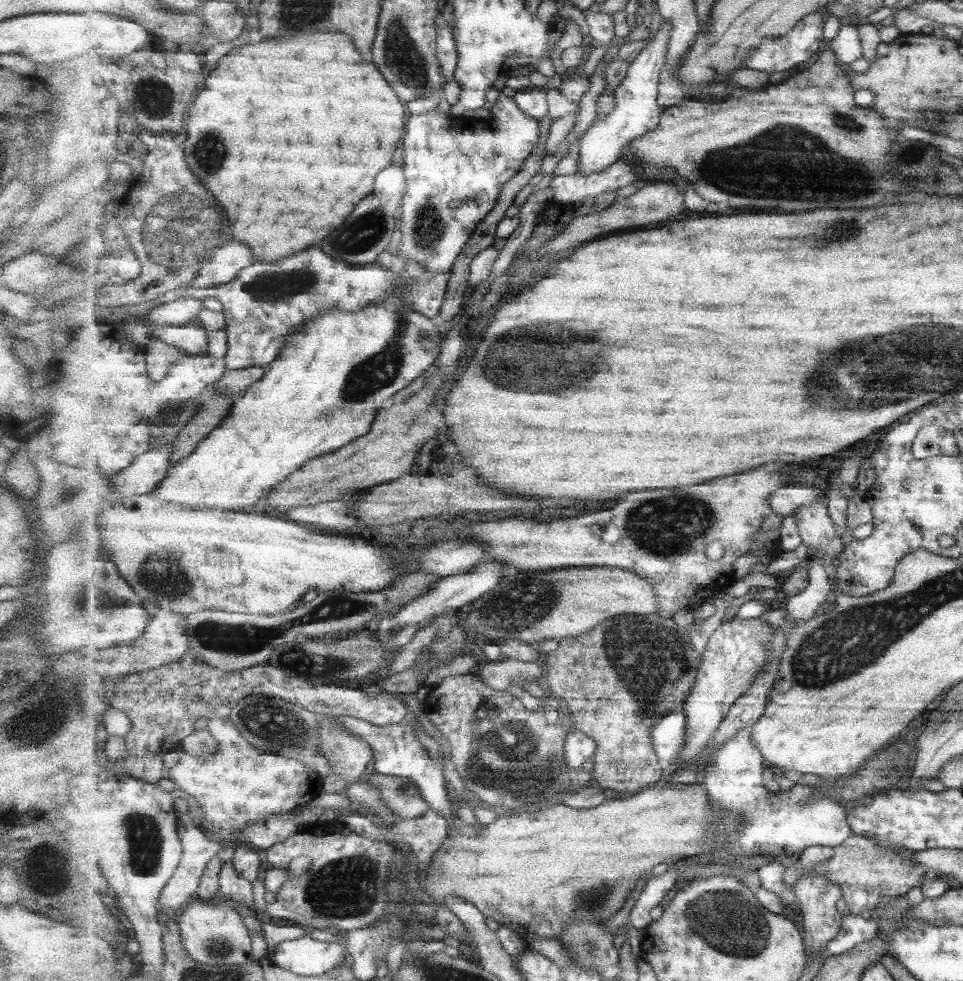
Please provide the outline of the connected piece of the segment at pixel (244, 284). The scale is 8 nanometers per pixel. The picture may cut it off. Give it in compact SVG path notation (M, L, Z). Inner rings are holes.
M307 248L303 252L286 256L277 262L256 262L253 266L243 269L235 280L213 288L189 290L189 296L197 300L205 300L205 298L213 296L226 307L227 325L224 329L228 338L228 352L224 359L228 370L245 370L251 367L267 368L280 357L288 338L295 334L300 326L307 324L329 308L343 312L357 312L367 308L370 304L377 304L388 298L402 298L407 304L412 304L415 312L420 312L427 318L433 319L435 316L440 316L442 303L446 299L448 291L449 279L450 272L408 277L393 273L390 269L385 270L382 264L350 266L347 262L329 256L321 248Z

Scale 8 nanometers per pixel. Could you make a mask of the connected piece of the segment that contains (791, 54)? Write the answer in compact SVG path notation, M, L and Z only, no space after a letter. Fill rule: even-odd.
M814 12L804 16L787 34L765 39L753 52L749 53L749 58L745 60L743 67L765 72L770 77L807 62L823 45L823 26L825 26L823 13Z

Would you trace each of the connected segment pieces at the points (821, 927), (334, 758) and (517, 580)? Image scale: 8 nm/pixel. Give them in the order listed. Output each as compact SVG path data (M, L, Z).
M803 875L801 879L797 880L794 891L798 896L797 904L802 910L801 923L809 961L809 958L820 954L824 948L827 948L841 930L845 912L837 910L837 902L843 898L842 890L838 884L824 876Z
M324 717L319 730L320 751L322 755L330 761L332 766L332 775L323 780L323 791L336 792L345 795L344 790L350 782L362 782L366 778L367 768L374 759L374 752L367 742L354 734L350 734L348 730L344 730L342 722L338 722L336 717Z
M559 568L547 572L519 572L517 576L507 576L478 600L459 612L457 621L466 626L467 632L481 634L487 643L503 642L505 639L522 640L531 644L551 638L551 640L578 637L597 624L623 614L655 614L659 611L659 600L653 590L654 584L647 584L635 572L625 572L621 568Z

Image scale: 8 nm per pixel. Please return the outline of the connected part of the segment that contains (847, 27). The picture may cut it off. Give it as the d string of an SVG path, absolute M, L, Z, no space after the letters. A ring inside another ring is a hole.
M842 22L842 25L829 44L838 60L847 67L855 60L863 58L863 46L858 27L855 23Z

